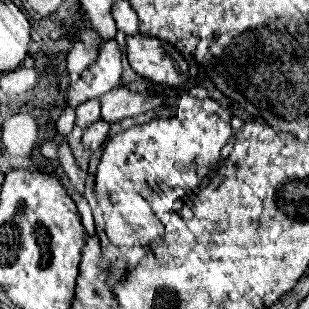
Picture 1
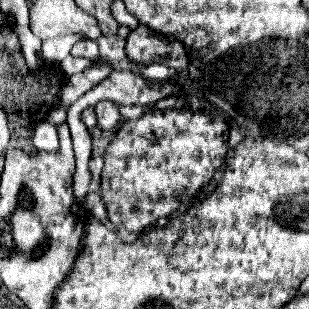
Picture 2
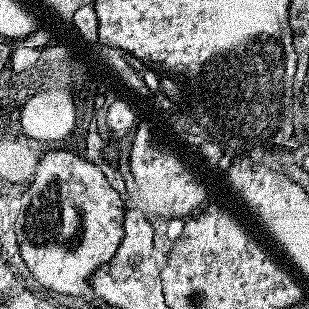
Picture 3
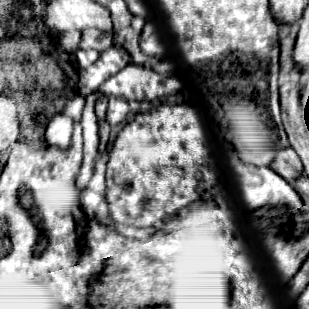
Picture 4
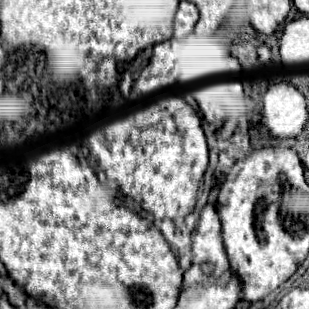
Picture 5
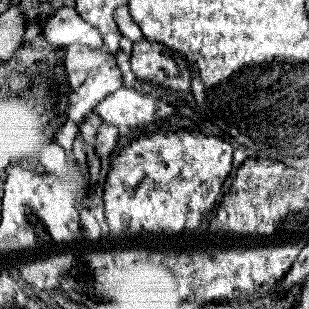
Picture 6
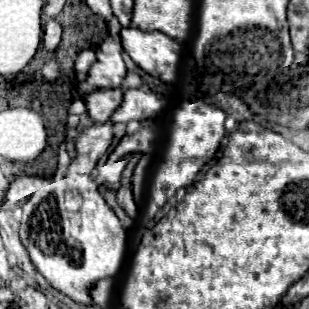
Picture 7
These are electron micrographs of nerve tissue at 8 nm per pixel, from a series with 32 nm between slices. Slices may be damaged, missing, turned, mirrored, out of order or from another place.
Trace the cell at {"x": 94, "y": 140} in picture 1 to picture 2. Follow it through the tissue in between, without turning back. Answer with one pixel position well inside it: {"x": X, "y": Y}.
{"x": 109, "y": 116}

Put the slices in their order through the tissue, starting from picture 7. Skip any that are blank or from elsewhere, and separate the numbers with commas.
7, 3, 5, 1, 6, 4, 2

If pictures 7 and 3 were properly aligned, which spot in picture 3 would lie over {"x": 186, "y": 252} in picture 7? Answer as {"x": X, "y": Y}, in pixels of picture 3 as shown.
{"x": 229, "y": 243}

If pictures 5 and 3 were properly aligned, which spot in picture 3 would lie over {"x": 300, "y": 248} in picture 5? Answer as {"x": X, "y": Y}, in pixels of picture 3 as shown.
{"x": 31, "y": 256}

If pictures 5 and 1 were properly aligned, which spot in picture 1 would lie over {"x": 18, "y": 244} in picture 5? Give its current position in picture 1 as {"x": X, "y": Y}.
{"x": 286, "y": 255}

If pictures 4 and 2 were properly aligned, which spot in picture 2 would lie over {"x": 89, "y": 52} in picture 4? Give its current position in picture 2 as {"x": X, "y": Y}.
{"x": 77, "y": 59}

